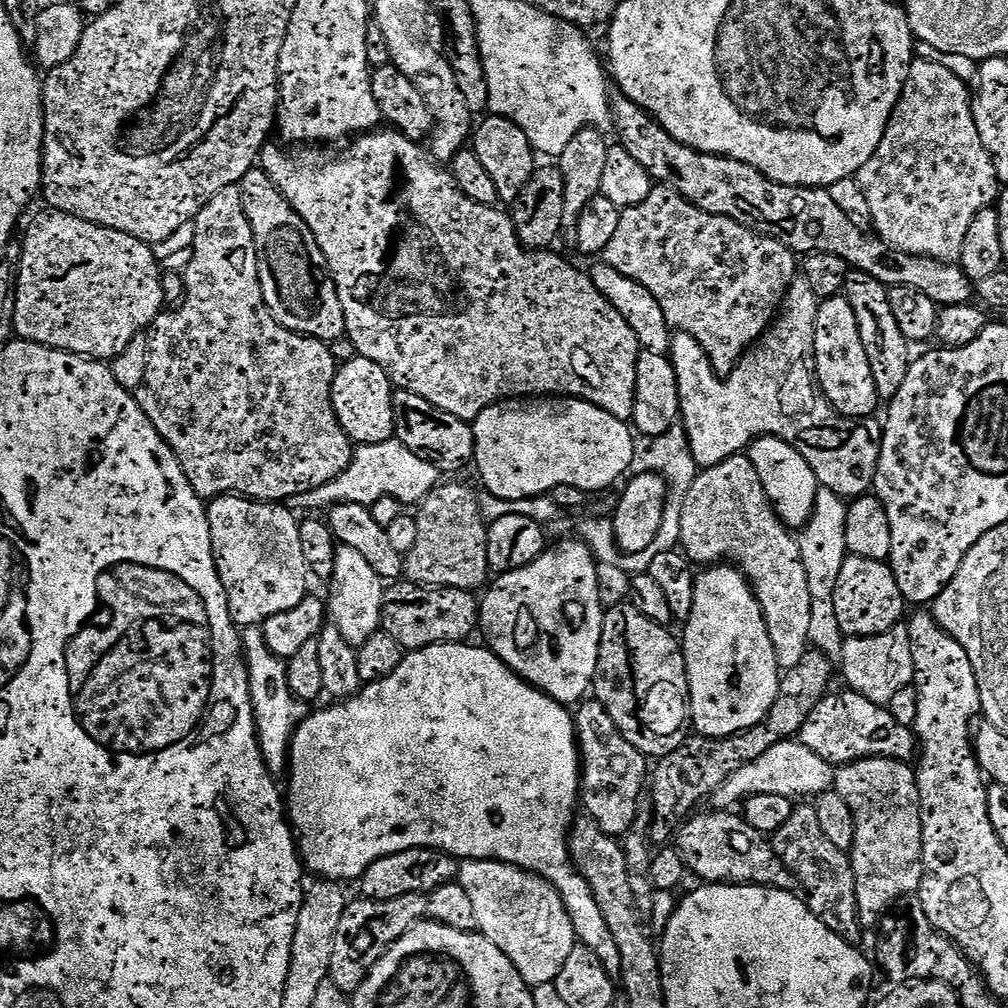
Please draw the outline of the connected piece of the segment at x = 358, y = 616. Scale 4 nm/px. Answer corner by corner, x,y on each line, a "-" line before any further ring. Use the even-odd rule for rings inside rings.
340,546
336,549
332,578
327,581
326,588
328,588
327,619
338,629
351,648
359,650
375,632
381,631
385,581
381,580
374,566
370,566
370,562
362,558
362,554

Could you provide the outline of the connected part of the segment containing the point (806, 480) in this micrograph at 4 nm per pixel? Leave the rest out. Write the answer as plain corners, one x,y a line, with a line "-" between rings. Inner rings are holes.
762,436
753,440
746,455
754,466
764,494
776,515
789,529
803,529
812,519
818,491
816,475
810,470
806,458
802,458
802,454
793,444
787,444
779,436

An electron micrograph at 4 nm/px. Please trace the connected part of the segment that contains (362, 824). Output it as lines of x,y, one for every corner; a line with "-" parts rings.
461,642
458,644
435,644
409,651
405,655
404,661
398,665
386,678
373,680
365,683
355,696
349,696
343,702
336,702
331,705
333,708
324,708
321,712
316,712
313,716
305,715
300,720
298,727
292,733
290,745
290,775
288,780
288,792
286,788
286,812
290,817
290,823
294,829
294,835
298,841
298,851
302,857
302,863
309,873
317,877
333,882
345,882
344,880
359,881
366,869
378,858
386,858
390,854
398,854
402,850
414,850
415,848
437,848
439,852
444,852
448,856
455,856
457,861
465,860
497,860
502,864
512,864
515,868
523,868
526,872
533,872
536,876
541,876
544,881
551,884
557,892
567,893
568,879
574,876
574,861
570,851
570,825
572,820
572,807
577,807
578,797
582,792
582,753
578,747
578,733
574,723
574,716
565,705
559,704
552,697
541,692
539,688
532,687
531,684
516,675
511,668
507,668
503,662
496,657
487,647
475,648
472,642

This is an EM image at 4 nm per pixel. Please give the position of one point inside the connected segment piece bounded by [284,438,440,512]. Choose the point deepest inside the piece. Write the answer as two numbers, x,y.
385,470

